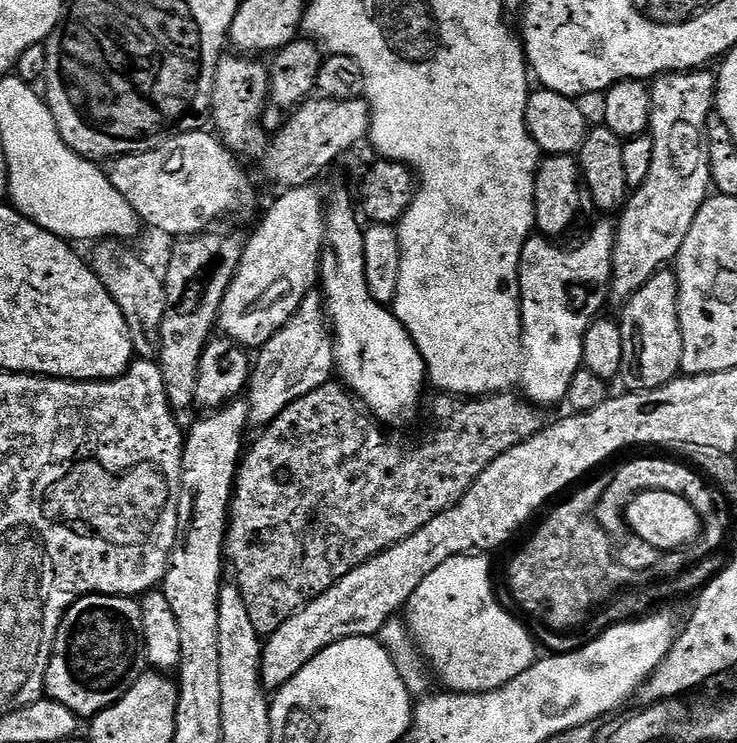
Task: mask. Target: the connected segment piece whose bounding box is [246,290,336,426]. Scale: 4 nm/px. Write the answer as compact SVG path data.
M319 291L309 292L307 298L298 306L294 318L282 326L254 356L254 367L249 389L246 393L248 402L248 423L263 426L274 422L286 406L298 402L310 390L329 383L336 368L336 346L334 333L330 327L328 313Z

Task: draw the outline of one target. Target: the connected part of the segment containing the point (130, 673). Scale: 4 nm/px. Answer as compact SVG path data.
M82 596L70 605L56 632L52 657L44 679L44 691L47 699L62 702L62 706L69 708L75 716L91 718L97 716L103 708L121 700L126 690L130 690L130 686L138 682L138 678L144 675L148 667L139 603L130 596Z

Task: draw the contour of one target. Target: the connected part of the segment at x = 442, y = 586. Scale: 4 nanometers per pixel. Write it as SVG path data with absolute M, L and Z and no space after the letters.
M469 554L442 562L442 566L438 566L438 570L428 575L418 590L414 590L406 605L409 637L427 667L435 675L436 672L440 675L441 682L445 684L443 687L454 692L489 692L501 688L506 682L518 678L518 674L525 672L538 659L531 634L496 601L492 593L492 568L488 560L489 557L484 554Z

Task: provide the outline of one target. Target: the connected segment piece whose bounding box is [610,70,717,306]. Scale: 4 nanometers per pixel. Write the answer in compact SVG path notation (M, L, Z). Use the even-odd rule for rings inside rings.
M697 70L695 72L665 72L663 76L655 77L651 81L652 89L652 126L650 135L654 142L654 162L650 166L650 174L646 178L646 182L642 182L642 186L635 189L629 195L628 203L624 205L619 213L618 219L620 224L616 229L616 246L614 250L614 258L612 259L612 287L610 289L610 300L614 305L623 306L628 303L628 298L635 294L638 290L642 290L642 286L646 286L646 282L650 282L650 278L654 278L654 274L665 271L675 261L676 256L682 250L682 242L686 242L686 234L690 234L690 225L694 223L694 214L698 214L698 210L703 206L704 201L710 195L712 188L712 175L710 174L710 150L708 149L708 119L714 115L714 105L716 103L716 79L715 75L710 74L708 70Z

